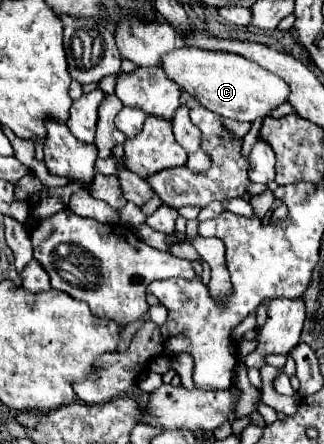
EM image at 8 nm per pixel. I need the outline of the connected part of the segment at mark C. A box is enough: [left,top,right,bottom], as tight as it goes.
[161,46,289,122]

